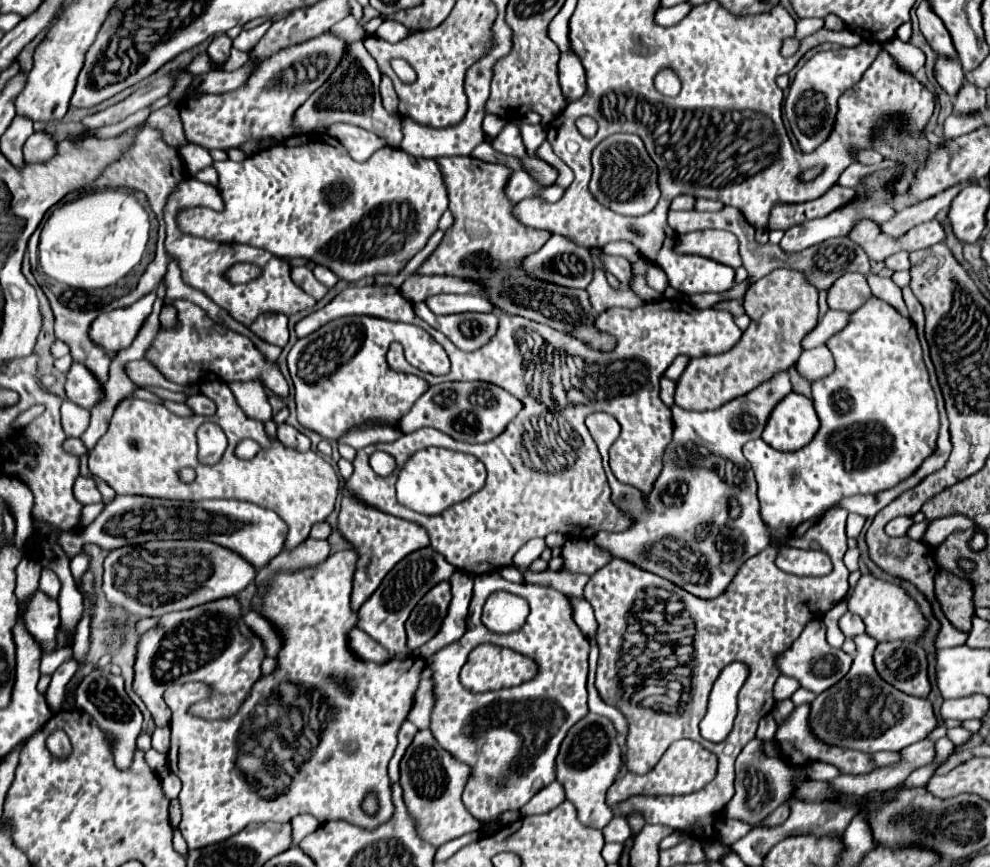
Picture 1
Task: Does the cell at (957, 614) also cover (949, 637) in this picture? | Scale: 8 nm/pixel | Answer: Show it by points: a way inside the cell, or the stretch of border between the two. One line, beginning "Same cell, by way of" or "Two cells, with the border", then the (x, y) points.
Two cells, with the border (945, 615), (947, 616), (947, 619), (949, 619), (949, 621), (951, 621), (951, 623), (957, 629), (960, 629), (961, 631), (964, 631), (968, 634)

